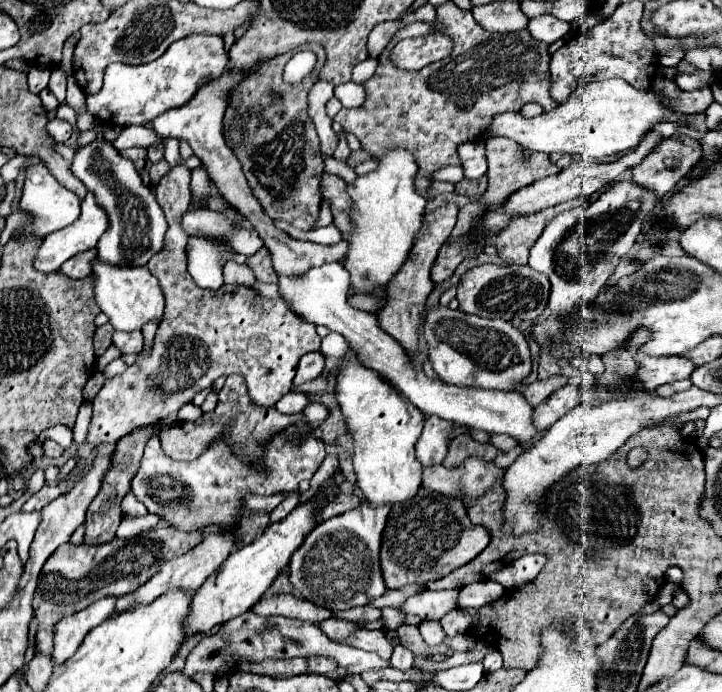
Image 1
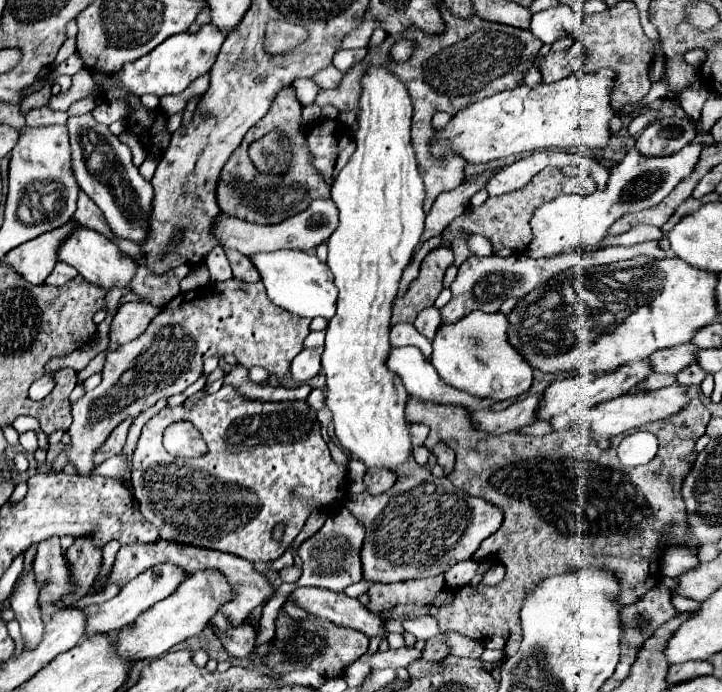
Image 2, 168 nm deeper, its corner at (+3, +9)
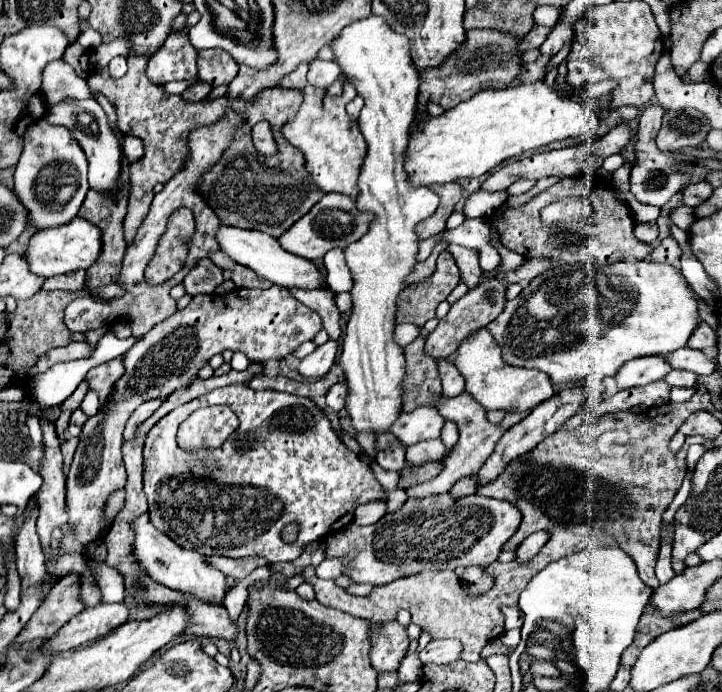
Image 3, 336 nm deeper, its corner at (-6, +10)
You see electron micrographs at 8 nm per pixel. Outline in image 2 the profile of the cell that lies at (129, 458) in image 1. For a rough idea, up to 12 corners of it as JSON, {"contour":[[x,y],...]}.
{"contour":[[77,537],[65,551],[77,595],[59,603],[71,605],[87,595],[99,575],[103,549],[91,537]]}

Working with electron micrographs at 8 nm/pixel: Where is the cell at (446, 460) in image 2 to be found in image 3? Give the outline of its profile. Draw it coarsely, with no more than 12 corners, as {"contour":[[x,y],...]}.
{"contour":[[462,478],[452,496],[464,498],[476,492],[474,478]]}

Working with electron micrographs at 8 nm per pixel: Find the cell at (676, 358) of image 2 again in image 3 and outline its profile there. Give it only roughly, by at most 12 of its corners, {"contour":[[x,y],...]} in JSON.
{"contour":[[662,356],[630,360],[614,376],[618,390],[668,374]]}

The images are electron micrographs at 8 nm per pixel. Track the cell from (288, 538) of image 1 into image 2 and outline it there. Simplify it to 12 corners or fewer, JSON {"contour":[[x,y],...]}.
{"contour":[[217,569],[193,573],[119,633],[119,653],[159,657],[201,633],[233,597]]}

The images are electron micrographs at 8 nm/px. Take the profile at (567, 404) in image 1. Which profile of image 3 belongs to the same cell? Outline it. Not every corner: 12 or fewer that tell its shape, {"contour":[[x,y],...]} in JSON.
{"contour":[[468,394],[436,404],[460,430],[458,446],[430,482],[408,498],[450,492],[474,476],[504,430]]}

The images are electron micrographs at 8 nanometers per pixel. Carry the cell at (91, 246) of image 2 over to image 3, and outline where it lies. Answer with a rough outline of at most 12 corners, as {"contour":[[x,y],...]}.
{"contour":[[84,218],[34,232],[24,250],[42,278],[90,268],[100,230]]}

